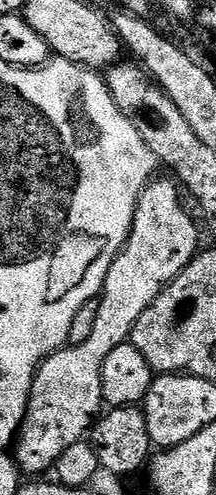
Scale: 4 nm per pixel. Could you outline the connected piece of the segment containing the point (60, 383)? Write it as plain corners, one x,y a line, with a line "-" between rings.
155,178
142,190
138,212
134,215
134,230
108,269
102,294
97,300
98,316
92,337
43,359
34,376
26,416
22,418
16,436
16,458
19,468
27,476
45,476
42,474
57,465
65,451
71,451
87,438
104,407
102,370
104,361
108,361
108,353
128,342
139,317
199,254
198,227
182,208
179,184
173,178
165,178

